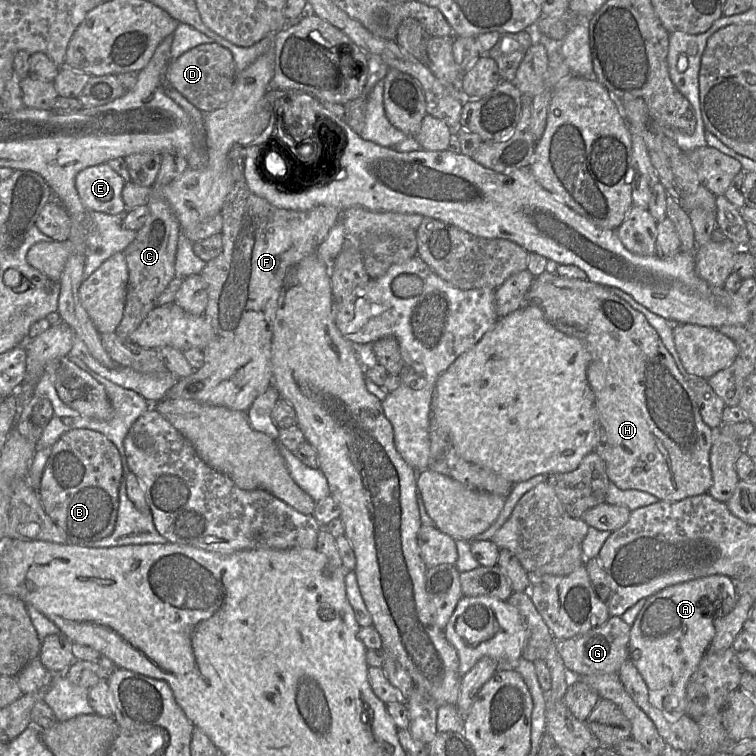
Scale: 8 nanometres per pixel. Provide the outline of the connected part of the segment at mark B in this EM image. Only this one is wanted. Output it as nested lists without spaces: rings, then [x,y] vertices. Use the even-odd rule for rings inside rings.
[[[73,428],[51,447],[39,497],[46,514],[65,532],[67,543],[91,546],[115,528],[123,478],[119,451],[107,437],[95,430]]]

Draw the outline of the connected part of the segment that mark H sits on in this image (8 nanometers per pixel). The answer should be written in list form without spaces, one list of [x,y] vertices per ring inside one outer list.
[[[544,271],[535,277],[526,297],[527,304],[539,306],[546,319],[559,331],[581,340],[590,353],[590,362],[587,367],[588,383],[595,396],[596,407],[596,447],[595,451],[606,465],[609,480],[621,490],[636,489],[645,491],[659,500],[679,501],[688,497],[707,493],[712,485],[710,467],[710,451],[712,446],[712,429],[702,420],[694,392],[680,373],[677,365],[662,343],[656,330],[649,324],[646,317],[635,310],[629,303],[609,291],[608,286],[597,284],[579,278],[570,279]]]

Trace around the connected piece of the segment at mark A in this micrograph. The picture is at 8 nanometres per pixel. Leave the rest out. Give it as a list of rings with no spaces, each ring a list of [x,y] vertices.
[[[715,574],[666,587],[646,599],[631,625],[629,658],[648,687],[650,702],[669,721],[676,721],[686,714],[686,688],[715,636],[714,620],[718,609],[712,605],[719,602],[722,609],[726,600],[723,593],[730,596],[732,610],[737,603],[738,593],[736,582],[728,576]]]

